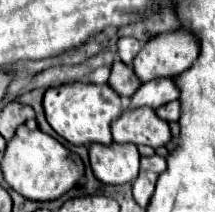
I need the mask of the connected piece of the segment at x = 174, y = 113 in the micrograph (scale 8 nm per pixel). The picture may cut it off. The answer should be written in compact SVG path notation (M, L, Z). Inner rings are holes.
M180 101L166 103L166 105L158 107L156 113L158 113L158 117L162 117L164 121L178 121L178 119L180 119Z

